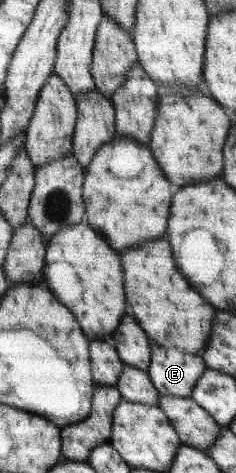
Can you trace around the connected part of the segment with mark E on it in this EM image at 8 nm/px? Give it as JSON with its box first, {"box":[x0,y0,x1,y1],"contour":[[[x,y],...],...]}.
{"box":[146,344,205,398],"contour":[[[151,344],[151,360],[146,374],[158,395],[189,398],[205,368],[200,356]]]}

